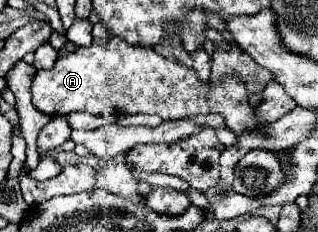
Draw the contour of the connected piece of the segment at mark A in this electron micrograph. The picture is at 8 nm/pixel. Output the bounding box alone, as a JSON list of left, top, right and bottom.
[32,36,266,136]

